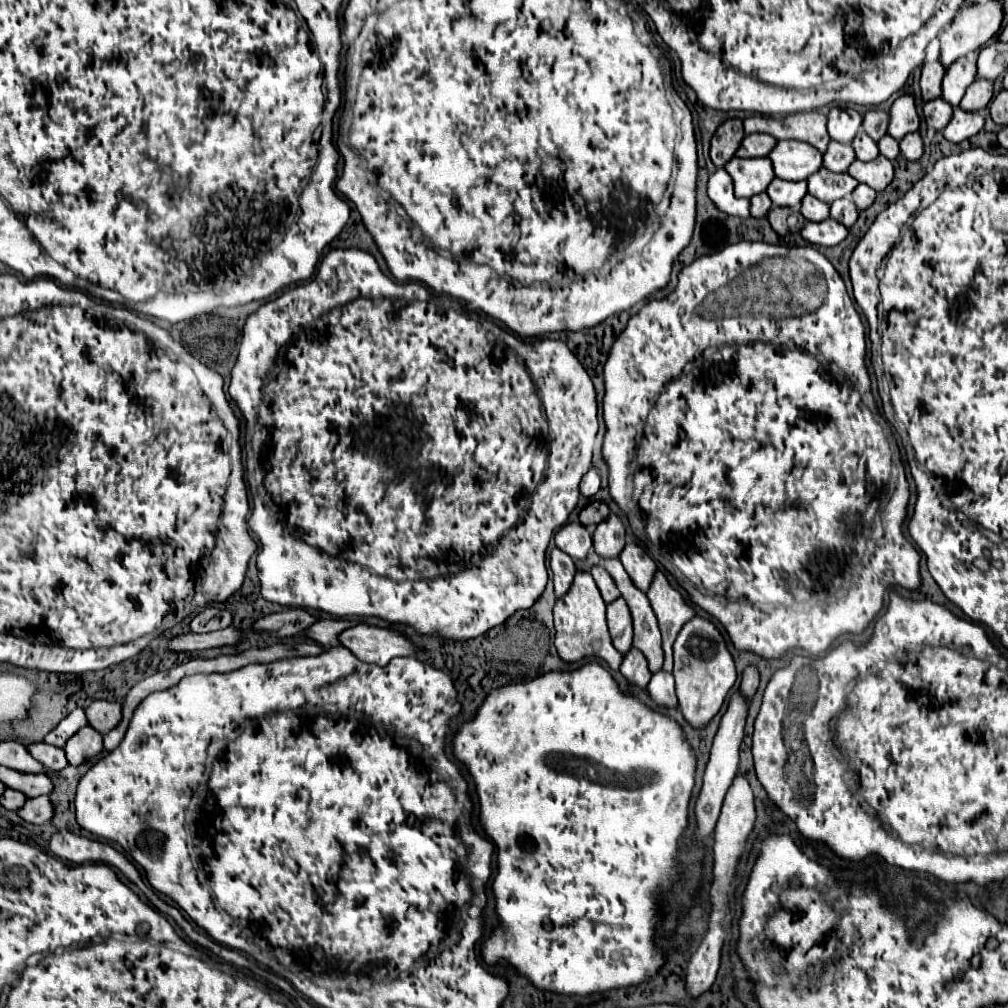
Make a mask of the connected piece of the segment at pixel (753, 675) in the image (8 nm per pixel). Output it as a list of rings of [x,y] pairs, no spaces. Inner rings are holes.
[[[746,667],[744,673],[742,673],[742,681],[740,681],[740,695],[746,699],[746,701],[752,701],[754,693],[758,689],[758,671],[756,667]]]

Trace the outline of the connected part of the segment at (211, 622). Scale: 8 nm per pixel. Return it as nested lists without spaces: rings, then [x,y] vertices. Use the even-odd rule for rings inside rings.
[[[206,607],[190,621],[190,631],[192,633],[210,633],[210,631],[226,629],[230,623],[232,623],[230,611],[226,611],[222,607]]]

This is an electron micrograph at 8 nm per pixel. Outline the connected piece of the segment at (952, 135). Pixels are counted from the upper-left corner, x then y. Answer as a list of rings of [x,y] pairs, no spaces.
[[[954,107],[952,121],[942,131],[946,141],[950,143],[962,143],[970,137],[974,137],[984,127],[984,117],[980,113],[968,115],[968,111],[960,111],[960,107]]]

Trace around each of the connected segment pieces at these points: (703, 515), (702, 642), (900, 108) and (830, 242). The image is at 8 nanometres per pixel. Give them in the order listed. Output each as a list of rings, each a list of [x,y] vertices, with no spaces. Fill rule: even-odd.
[[[738,241],[724,251],[702,255],[700,259],[686,265],[678,273],[676,289],[664,299],[646,303],[636,315],[632,315],[626,329],[616,337],[608,351],[608,359],[604,363],[606,435],[602,457],[608,465],[610,497],[628,515],[634,535],[642,541],[642,547],[648,551],[648,555],[652,555],[652,559],[658,563],[668,561],[668,567],[664,565],[662,569],[675,576],[694,605],[720,621],[738,651],[756,653],[764,659],[782,659],[794,649],[802,649],[810,655],[824,653],[838,637],[862,635],[862,631],[866,631],[880,613],[884,605],[884,593],[888,589],[902,587],[916,591],[922,585],[920,553],[902,531],[904,519],[908,515],[909,483],[898,457],[898,482],[888,495],[892,453],[882,427],[874,421],[872,411],[862,401],[862,395],[871,395],[866,394],[871,391],[871,380],[866,371],[868,373],[864,325],[834,265],[814,247],[784,247],[760,241]],[[728,339],[744,339],[744,343],[728,343]],[[712,343],[724,345],[712,353]],[[818,357],[826,357],[826,363],[822,363]],[[886,497],[890,497],[890,500],[886,501],[888,511],[882,515],[884,535],[876,541],[874,553],[866,559],[862,541],[868,541],[866,529],[872,525],[870,517],[878,513]]]
[[[694,617],[682,627],[674,643],[674,681],[680,711],[692,729],[704,729],[710,719],[720,711],[728,691],[736,683],[734,659],[724,643],[722,633],[702,617]]]
[[[912,95],[898,97],[890,107],[890,123],[886,133],[896,141],[900,141],[904,135],[918,131],[918,127],[920,127],[920,117],[914,107],[914,97]]]
[[[824,219],[820,223],[808,221],[802,227],[802,237],[808,243],[820,245],[820,247],[834,247],[840,241],[844,241],[846,235],[848,235],[848,229],[842,223],[836,223],[836,219]]]

